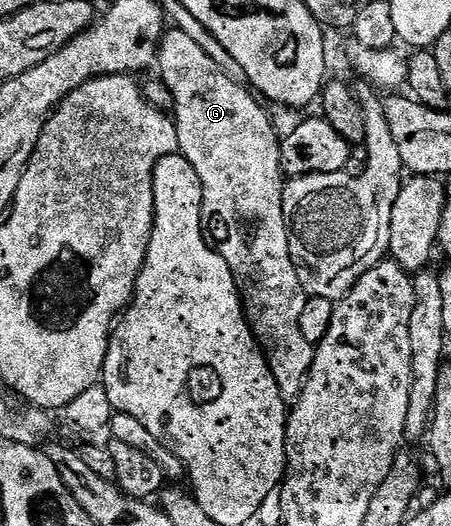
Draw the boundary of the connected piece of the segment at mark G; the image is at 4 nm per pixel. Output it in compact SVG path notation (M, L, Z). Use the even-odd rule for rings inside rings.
M176 30L164 35L159 43L158 68L163 85L175 99L173 119L179 139L179 152L191 163L193 170L197 170L197 178L201 178L203 223L209 226L210 239L218 245L217 250L233 271L239 297L243 299L247 324L259 343L259 349L263 351L269 370L277 382L277 390L281 390L284 400L294 402L307 385L316 345L307 341L305 334L301 334L301 310L305 310L308 295L301 286L290 254L290 229L283 206L285 177L279 153L280 133L275 133L266 110L262 108L264 105L244 85L231 82L220 66L188 35Z

